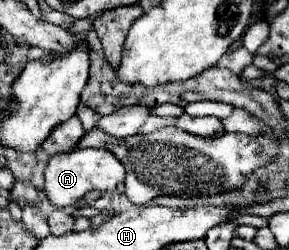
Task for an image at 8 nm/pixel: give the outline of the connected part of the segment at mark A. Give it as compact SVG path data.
M83 149L73 153L57 153L45 169L45 195L57 207L75 205L87 191L113 191L125 181L123 163L105 149Z

